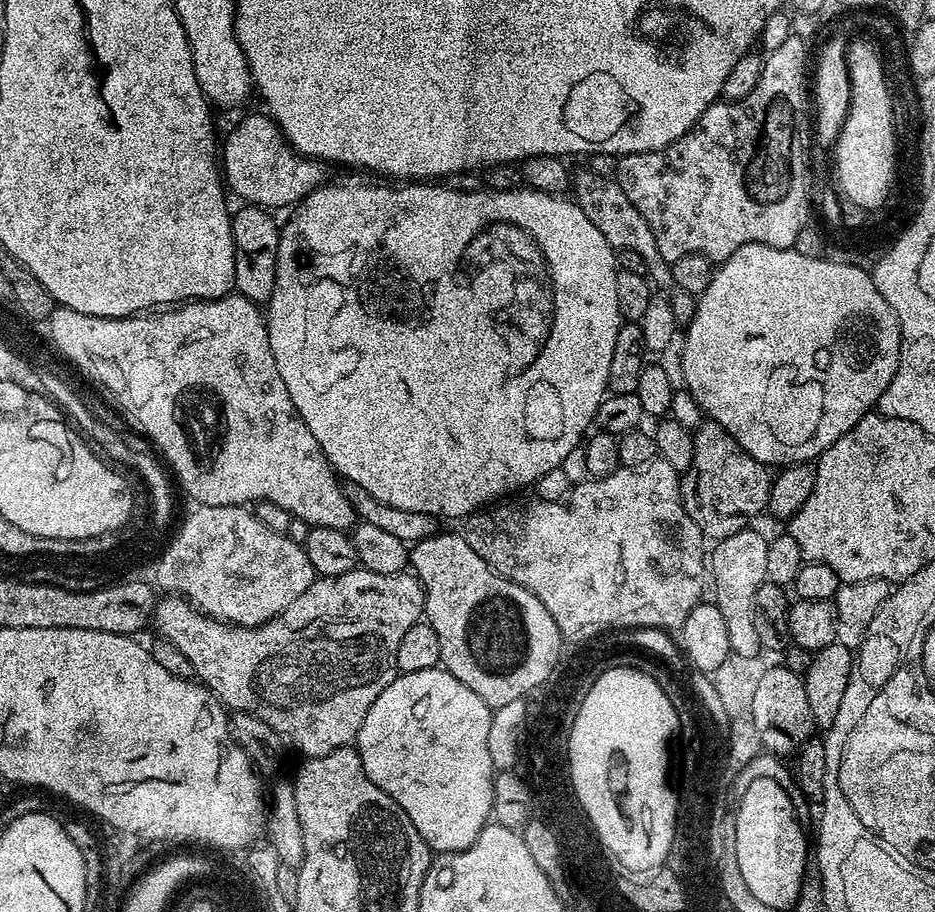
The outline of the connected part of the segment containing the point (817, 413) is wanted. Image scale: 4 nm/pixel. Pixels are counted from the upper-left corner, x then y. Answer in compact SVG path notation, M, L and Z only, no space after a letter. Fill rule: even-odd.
M747 244L738 250L734 250L731 258L723 261L713 271L712 280L706 286L704 292L698 296L696 312L692 315L692 319L687 321L686 328L688 328L688 333L684 336L684 349L680 352L680 372L684 375L683 387L693 396L697 406L707 419L714 421L718 426L722 426L722 430L726 430L726 434L730 434L730 438L734 438L734 442L738 442L738 446L742 446L742 450L746 450L746 454L750 454L758 463L765 466L773 466L772 464L776 464L775 466L806 464L819 458L827 448L834 446L834 442L838 442L838 438L842 438L842 434L850 431L863 416L867 416L869 412L879 405L882 398L882 390L886 390L886 386L890 386L900 361L900 323L890 306L890 302L886 302L886 298L882 298L882 294L878 294L878 286L872 280L871 275L867 271L863 272L856 264L843 264L840 260L830 260L830 258L806 258L802 256L800 251L793 250L792 248L771 248L765 244Z

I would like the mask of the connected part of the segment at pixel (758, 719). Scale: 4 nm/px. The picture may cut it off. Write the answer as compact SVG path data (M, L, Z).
M783 666L772 668L762 674L754 693L754 702L750 719L760 735L760 743L769 753L795 753L801 746L809 743L811 732L814 732L810 702L806 699L804 677L794 674Z

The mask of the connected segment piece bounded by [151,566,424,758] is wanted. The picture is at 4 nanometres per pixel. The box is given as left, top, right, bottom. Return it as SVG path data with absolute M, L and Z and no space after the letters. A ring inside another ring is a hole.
M358 566L346 574L321 576L313 580L306 594L298 594L288 603L284 612L275 616L273 620L258 625L257 628L242 628L239 624L225 624L223 620L216 620L213 616L200 611L199 608L193 608L184 597L175 594L168 594L157 599L156 611L152 614L151 623L154 628L156 624L156 632L160 635L157 637L161 641L178 646L178 650L182 650L182 654L190 658L190 666L194 666L199 683L205 685L221 704L237 712L254 714L254 718L262 718L266 726L274 726L274 730L284 735L285 741L290 742L291 747L293 744L298 751L305 752L303 754L305 757L311 758L325 756L339 748L349 747L359 737L362 722L370 706L374 706L374 698L378 698L378 694L382 694L382 690L386 690L386 686L390 686L390 682L394 682L397 678L396 655L406 630L410 630L412 624L421 623L423 616L424 586L411 571L405 570L398 574L374 574Z

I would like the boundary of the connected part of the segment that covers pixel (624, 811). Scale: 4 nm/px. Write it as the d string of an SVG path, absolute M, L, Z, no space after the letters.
M633 666L606 669L586 694L586 707L580 712L580 724L574 726L574 786L578 786L580 801L587 806L590 819L596 820L598 834L604 836L606 850L614 853L614 858L624 860L629 868L644 868L647 873L659 869L668 851L673 851L677 826L677 789L668 781L668 751L672 748L672 735L678 732L677 714L670 698L662 690L655 675L642 672Z

